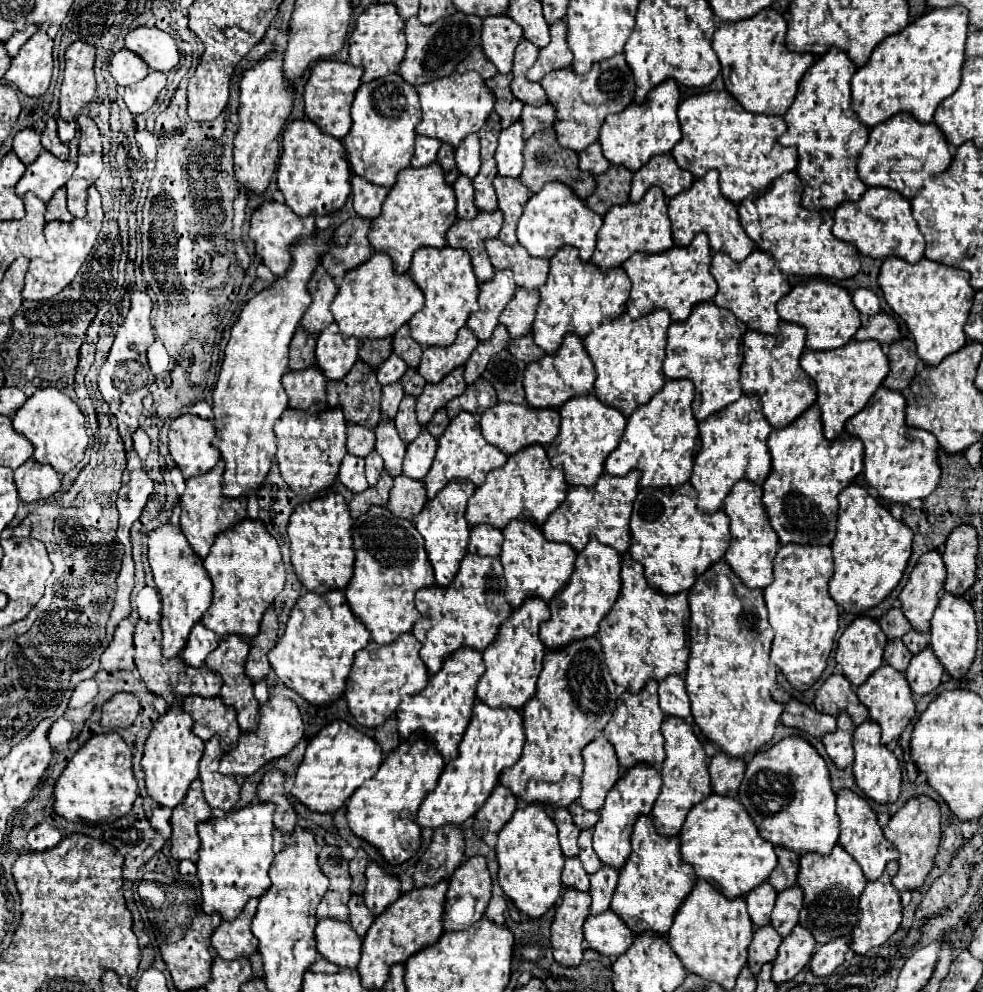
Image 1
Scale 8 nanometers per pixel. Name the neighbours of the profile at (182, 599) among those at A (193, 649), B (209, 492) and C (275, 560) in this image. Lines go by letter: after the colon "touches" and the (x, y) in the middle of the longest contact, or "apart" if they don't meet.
A: touches (188, 636)
B: touches (189, 543)
C: touches (212, 586)

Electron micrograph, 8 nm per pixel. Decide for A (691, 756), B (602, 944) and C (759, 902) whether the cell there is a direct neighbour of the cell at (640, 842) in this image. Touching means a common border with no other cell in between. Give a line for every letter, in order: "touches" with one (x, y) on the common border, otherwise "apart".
A: touches (658, 832)
B: touches (622, 920)
C: apart

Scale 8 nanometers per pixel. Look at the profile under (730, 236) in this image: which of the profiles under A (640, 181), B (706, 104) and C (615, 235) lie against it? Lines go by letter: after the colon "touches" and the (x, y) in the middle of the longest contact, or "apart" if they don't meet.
A: touches (682, 190)
B: touches (719, 185)
C: touches (670, 222)

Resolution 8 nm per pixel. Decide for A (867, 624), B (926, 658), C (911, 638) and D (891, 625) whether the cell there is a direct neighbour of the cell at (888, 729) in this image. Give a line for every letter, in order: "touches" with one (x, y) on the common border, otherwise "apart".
A: touches (870, 675)
B: touches (909, 686)
C: apart
D: apart

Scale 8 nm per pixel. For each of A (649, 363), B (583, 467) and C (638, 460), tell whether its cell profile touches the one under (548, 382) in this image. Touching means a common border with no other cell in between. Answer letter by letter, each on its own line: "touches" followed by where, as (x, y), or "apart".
A: touches (592, 363)
B: touches (575, 397)
C: apart

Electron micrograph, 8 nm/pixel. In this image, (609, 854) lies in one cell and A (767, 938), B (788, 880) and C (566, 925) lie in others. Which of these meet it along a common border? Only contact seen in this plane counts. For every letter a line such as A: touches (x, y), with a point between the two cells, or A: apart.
A: apart
B: apart
C: apart

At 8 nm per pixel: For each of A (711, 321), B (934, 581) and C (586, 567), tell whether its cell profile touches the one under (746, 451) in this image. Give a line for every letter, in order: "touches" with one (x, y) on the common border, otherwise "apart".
A: touches (721, 409)
B: apart
C: apart

